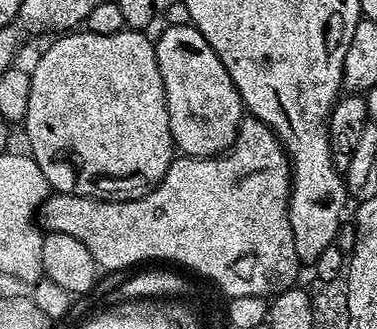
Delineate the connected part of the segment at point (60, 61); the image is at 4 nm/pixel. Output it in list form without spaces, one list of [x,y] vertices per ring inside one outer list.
[[[75,29],[60,34],[30,68],[29,109],[25,120],[31,158],[37,161],[52,192],[113,201],[133,201],[149,194],[165,177],[177,148],[171,140],[165,85],[157,69],[154,42],[141,31],[93,33]]]

